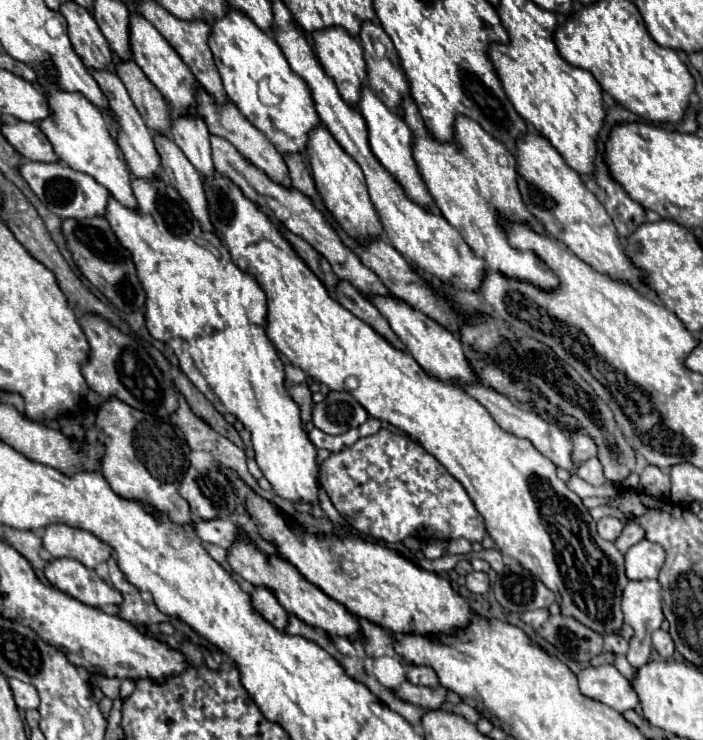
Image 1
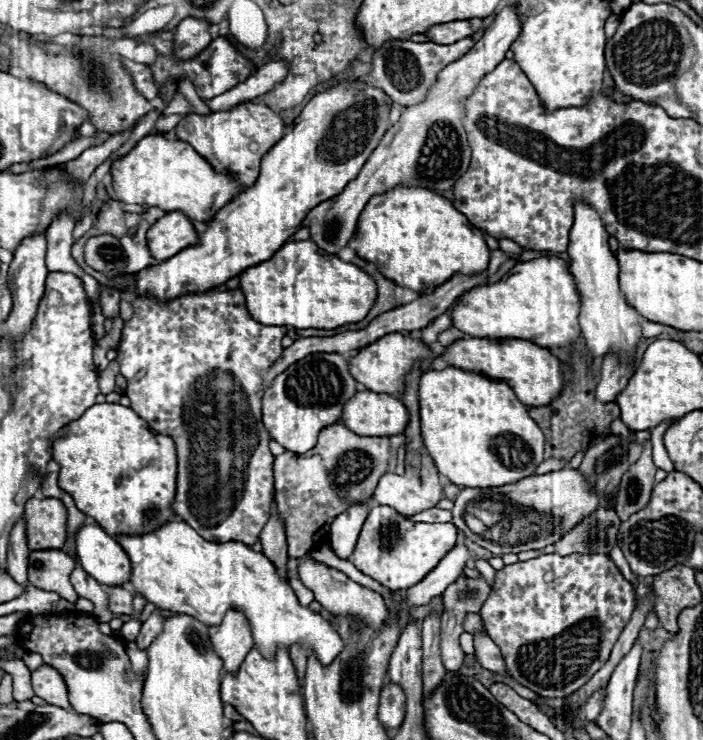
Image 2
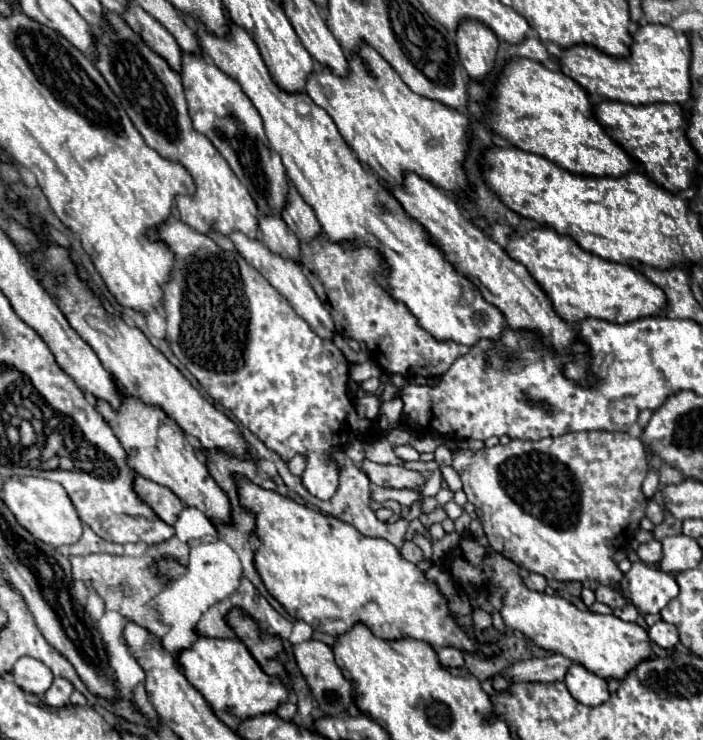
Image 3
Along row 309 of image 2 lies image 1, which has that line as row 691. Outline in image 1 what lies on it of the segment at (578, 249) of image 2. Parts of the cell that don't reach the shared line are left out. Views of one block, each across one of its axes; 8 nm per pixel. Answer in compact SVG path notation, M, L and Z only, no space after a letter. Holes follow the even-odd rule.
M588 666L578 672L580 692L592 700L598 700L616 712L626 712L638 706L638 696L630 682L612 666Z

